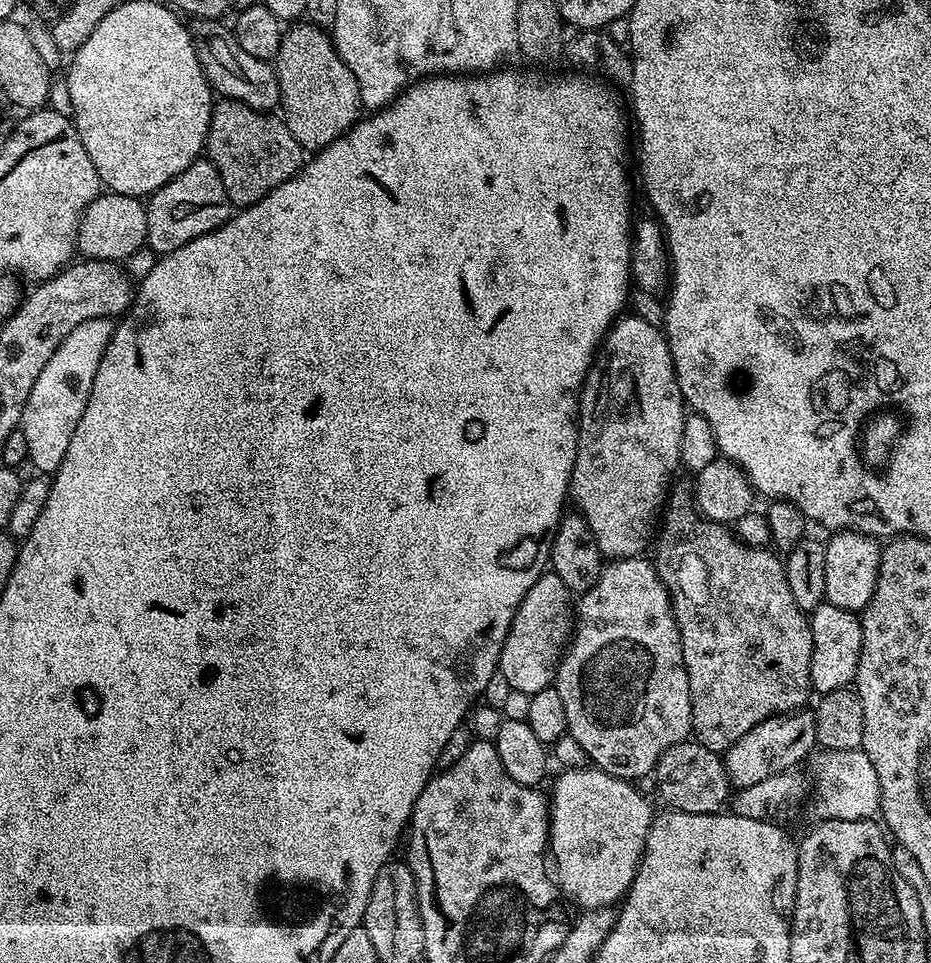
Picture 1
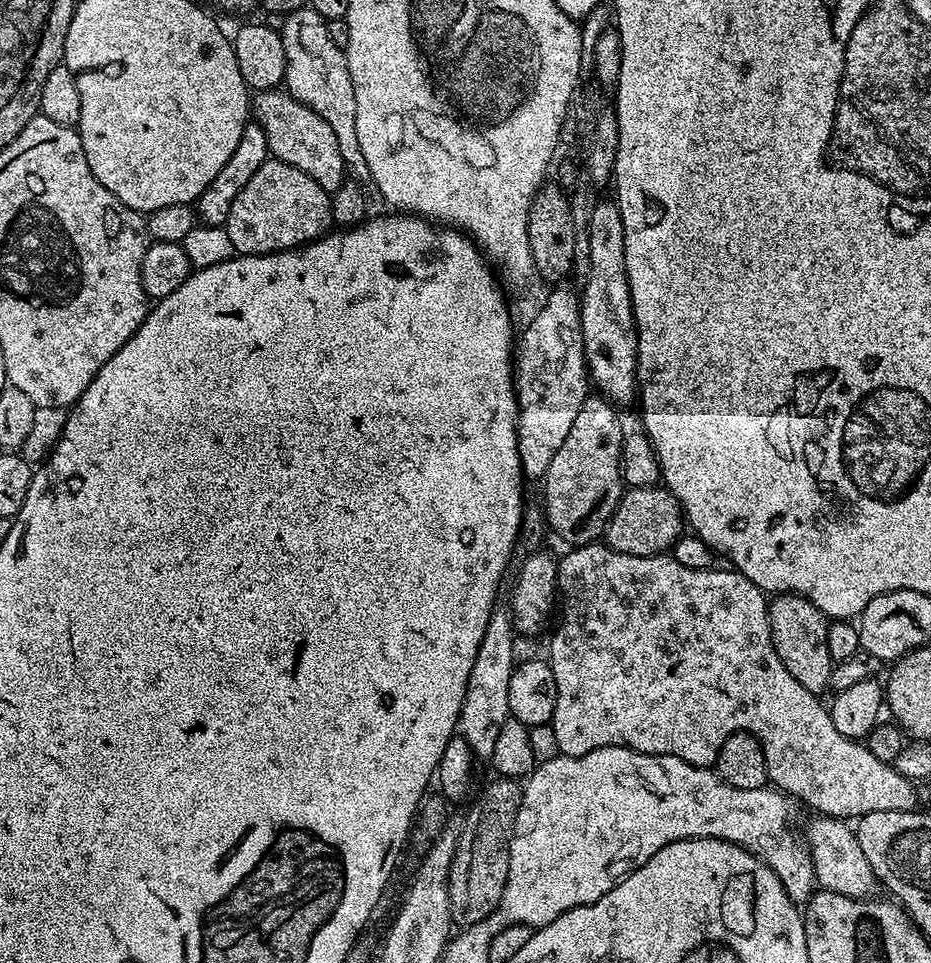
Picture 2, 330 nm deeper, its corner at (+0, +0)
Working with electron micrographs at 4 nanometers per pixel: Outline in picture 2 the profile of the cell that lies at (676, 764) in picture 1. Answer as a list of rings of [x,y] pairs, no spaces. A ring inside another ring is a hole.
[[[823,814],[808,828],[806,843],[812,853],[812,862],[816,866],[816,883],[821,889],[838,892],[843,896],[868,898],[873,895],[872,887],[878,881],[870,862],[866,862],[866,854],[862,854],[862,846],[858,846],[855,827],[847,819]]]

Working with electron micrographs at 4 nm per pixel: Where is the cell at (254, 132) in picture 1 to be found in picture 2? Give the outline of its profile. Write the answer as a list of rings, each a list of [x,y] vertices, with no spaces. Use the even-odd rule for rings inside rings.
[[[275,158],[265,160],[258,170],[254,170],[254,178],[242,186],[238,198],[234,198],[234,206],[230,206],[228,223],[226,225],[233,250],[242,256],[257,256],[267,252],[284,252],[288,248],[298,248],[301,244],[311,244],[320,239],[333,227],[332,197],[329,192],[322,190],[310,174],[290,166]]]

